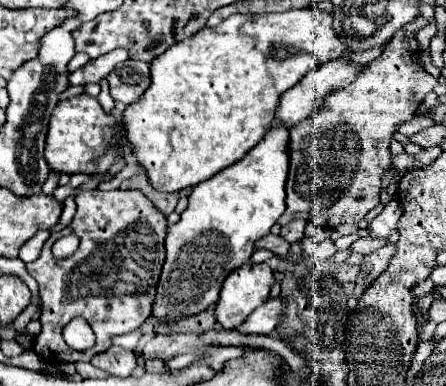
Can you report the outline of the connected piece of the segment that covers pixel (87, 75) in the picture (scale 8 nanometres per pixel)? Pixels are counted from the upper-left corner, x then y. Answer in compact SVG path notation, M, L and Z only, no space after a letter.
M114 49L112 53L102 55L100 59L92 59L88 65L76 69L70 73L70 85L86 85L86 83L98 83L102 77L106 77L118 63L130 59L128 49Z

